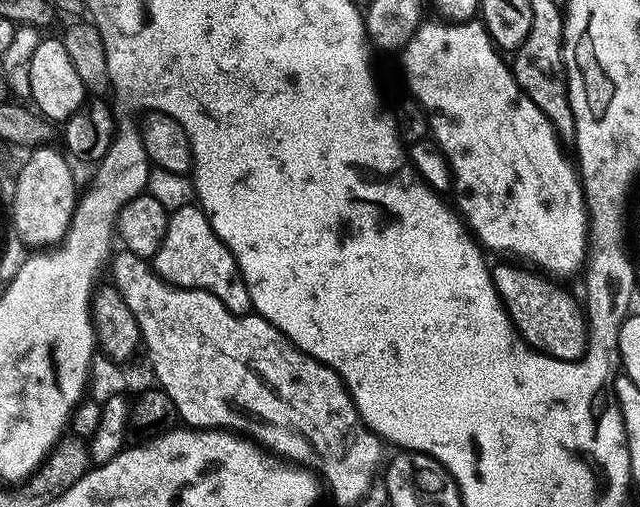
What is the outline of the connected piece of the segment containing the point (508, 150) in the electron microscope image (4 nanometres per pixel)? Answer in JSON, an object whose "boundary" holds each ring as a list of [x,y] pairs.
{"boundary":[[[444,19],[436,20],[422,20],[415,35],[405,44],[400,57],[402,56],[401,65],[405,68],[405,81],[409,84],[410,91],[413,92],[410,93],[412,100],[416,101],[426,114],[432,115],[434,113],[434,117],[431,117],[431,137],[434,137],[432,140],[442,156],[445,157],[449,172],[452,174],[451,193],[457,196],[456,212],[467,226],[470,234],[490,254],[492,254],[491,252],[510,253],[513,256],[510,258],[520,259],[532,266],[534,270],[545,275],[552,275],[557,279],[571,276],[580,265],[582,268],[586,264],[587,250],[590,247],[589,211],[585,206],[585,191],[582,188],[576,164],[571,160],[570,154],[569,157],[565,154],[565,149],[561,146],[563,144],[562,138],[547,119],[547,115],[543,115],[543,111],[539,111],[539,107],[535,107],[535,103],[522,94],[521,88],[518,87],[517,81],[513,78],[510,62],[501,58],[504,57],[502,50],[493,44],[489,32],[485,30],[480,20],[474,19],[464,23],[450,23]]]}

